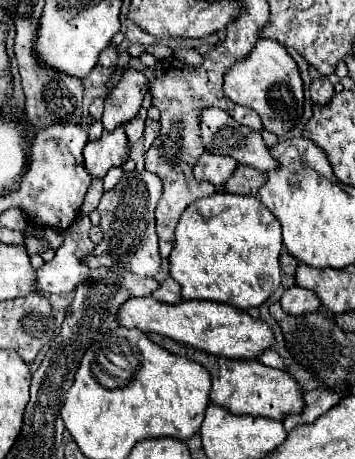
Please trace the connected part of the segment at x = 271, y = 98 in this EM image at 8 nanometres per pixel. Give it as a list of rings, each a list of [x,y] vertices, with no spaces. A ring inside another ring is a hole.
[[[259,40],[251,54],[237,60],[225,74],[223,92],[231,102],[255,110],[261,116],[263,128],[277,136],[291,130],[303,114],[303,82],[299,68],[287,50],[275,40]]]

